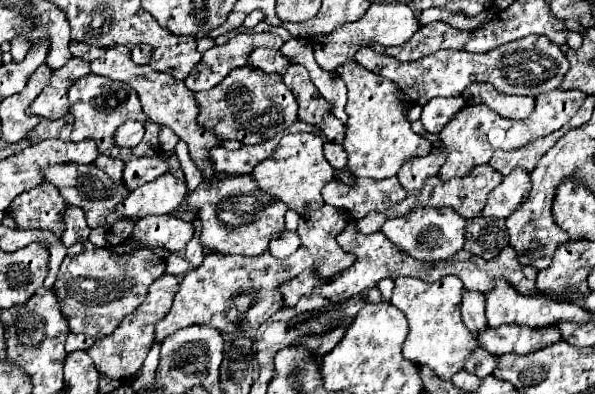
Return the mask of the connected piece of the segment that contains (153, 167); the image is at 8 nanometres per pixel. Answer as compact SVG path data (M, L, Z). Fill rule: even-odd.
M129 157L123 167L123 183L129 191L133 191L163 173L167 173L163 157Z

